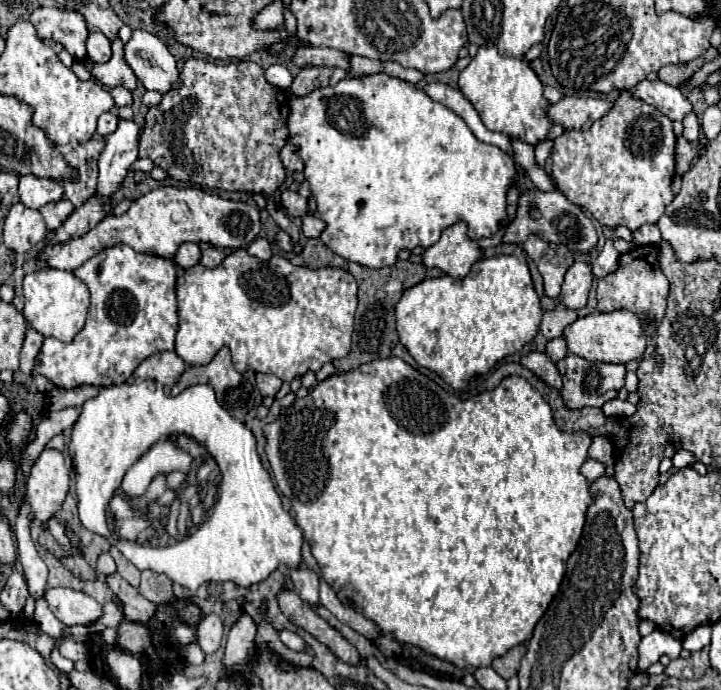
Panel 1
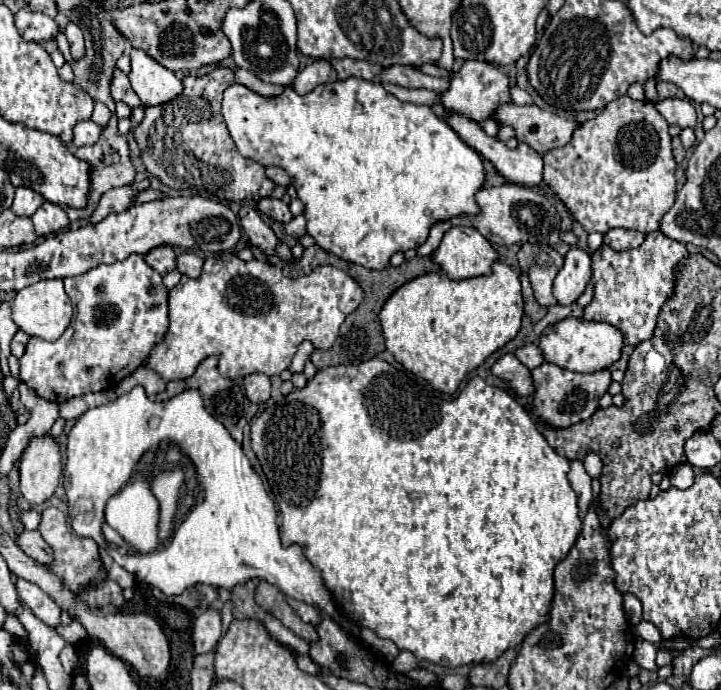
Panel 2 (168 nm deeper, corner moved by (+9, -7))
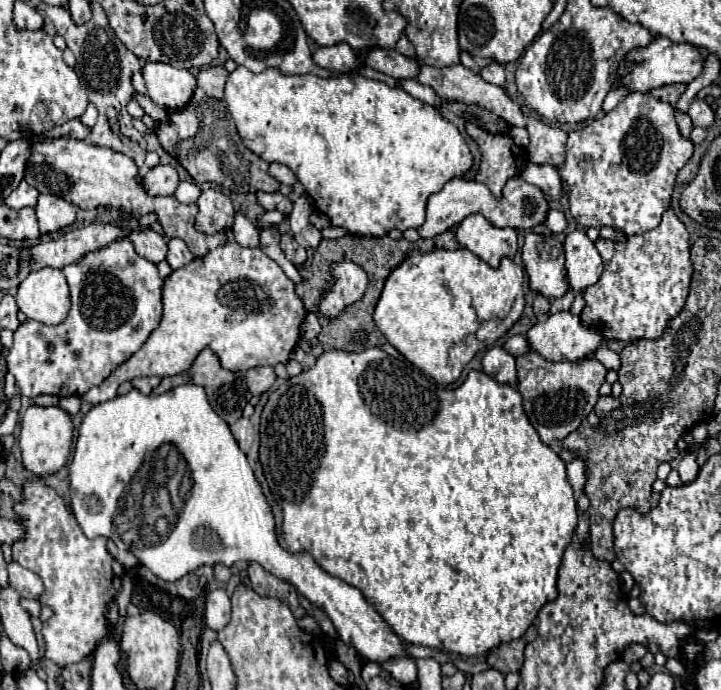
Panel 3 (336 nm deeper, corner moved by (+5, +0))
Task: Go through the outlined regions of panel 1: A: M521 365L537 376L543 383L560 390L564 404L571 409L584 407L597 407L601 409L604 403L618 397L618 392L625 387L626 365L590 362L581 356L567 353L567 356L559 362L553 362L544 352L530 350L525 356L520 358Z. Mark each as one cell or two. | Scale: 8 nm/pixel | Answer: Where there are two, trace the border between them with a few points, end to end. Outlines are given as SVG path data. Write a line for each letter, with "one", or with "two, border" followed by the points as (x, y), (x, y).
A: two, border (556, 363), (555, 366), (562, 378), (562, 387), (559, 389)

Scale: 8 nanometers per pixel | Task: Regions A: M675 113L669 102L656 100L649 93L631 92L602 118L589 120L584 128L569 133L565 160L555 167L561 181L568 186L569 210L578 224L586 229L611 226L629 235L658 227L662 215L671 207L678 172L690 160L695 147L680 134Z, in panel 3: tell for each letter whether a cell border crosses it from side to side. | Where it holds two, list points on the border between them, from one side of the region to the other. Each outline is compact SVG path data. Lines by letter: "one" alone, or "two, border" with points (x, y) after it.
A: one

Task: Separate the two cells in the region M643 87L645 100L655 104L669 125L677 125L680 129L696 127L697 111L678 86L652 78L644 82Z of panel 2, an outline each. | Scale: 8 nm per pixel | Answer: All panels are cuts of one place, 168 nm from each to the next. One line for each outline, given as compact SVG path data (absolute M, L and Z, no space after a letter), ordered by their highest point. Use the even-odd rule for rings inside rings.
M656 78L648 79L644 82L644 96L645 100L650 103L660 103L663 99L677 98L685 99L685 94L680 88L672 83L657 81Z
M668 98L655 103L655 107L669 125L677 125L680 129L686 129L696 127L698 120L697 111L692 104L687 98Z

